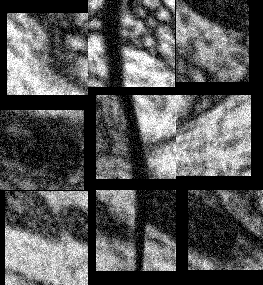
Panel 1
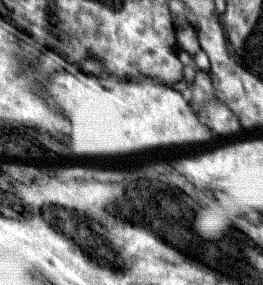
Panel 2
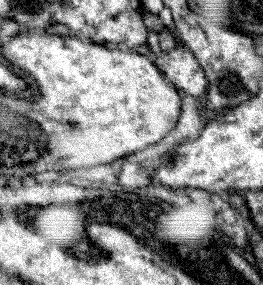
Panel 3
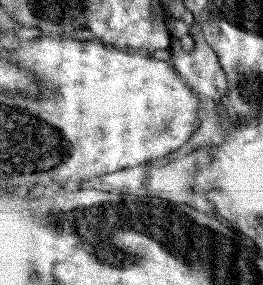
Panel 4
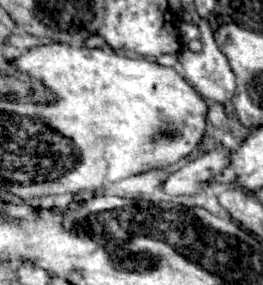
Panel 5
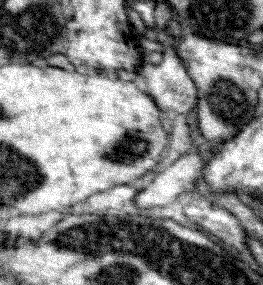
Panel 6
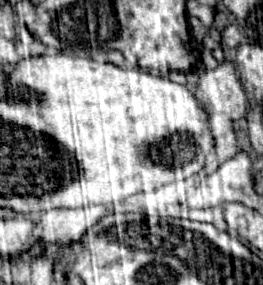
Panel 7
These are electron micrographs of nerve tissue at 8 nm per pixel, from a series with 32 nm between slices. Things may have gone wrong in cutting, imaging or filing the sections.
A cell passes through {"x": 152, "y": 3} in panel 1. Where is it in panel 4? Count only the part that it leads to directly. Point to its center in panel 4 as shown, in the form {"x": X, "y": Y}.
{"x": 174, "y": 9}

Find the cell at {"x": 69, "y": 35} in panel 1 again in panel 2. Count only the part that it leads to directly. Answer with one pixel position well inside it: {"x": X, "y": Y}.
{"x": 51, "y": 62}

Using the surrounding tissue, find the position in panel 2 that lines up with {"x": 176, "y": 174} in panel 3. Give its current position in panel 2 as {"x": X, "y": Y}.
{"x": 202, "y": 170}

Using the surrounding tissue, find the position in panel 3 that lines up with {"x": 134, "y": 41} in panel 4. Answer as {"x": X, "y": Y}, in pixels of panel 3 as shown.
{"x": 112, "y": 37}

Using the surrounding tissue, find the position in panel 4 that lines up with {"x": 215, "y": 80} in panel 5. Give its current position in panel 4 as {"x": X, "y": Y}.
{"x": 205, "y": 77}

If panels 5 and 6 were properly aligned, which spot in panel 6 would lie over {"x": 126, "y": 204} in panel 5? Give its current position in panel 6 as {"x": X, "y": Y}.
{"x": 94, "y": 220}

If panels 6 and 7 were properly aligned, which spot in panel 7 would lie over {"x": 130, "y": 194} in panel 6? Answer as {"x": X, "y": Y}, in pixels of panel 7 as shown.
{"x": 172, "y": 196}

